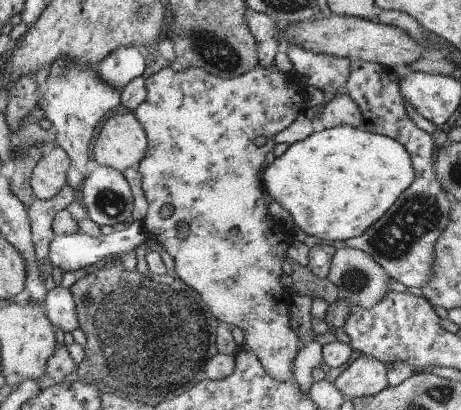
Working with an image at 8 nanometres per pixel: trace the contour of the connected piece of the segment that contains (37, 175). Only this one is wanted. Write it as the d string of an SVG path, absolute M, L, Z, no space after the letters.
M57 145L47 149L41 161L31 171L29 185L33 191L33 199L37 199L39 203L49 203L67 183L67 169L69 169L67 153Z

